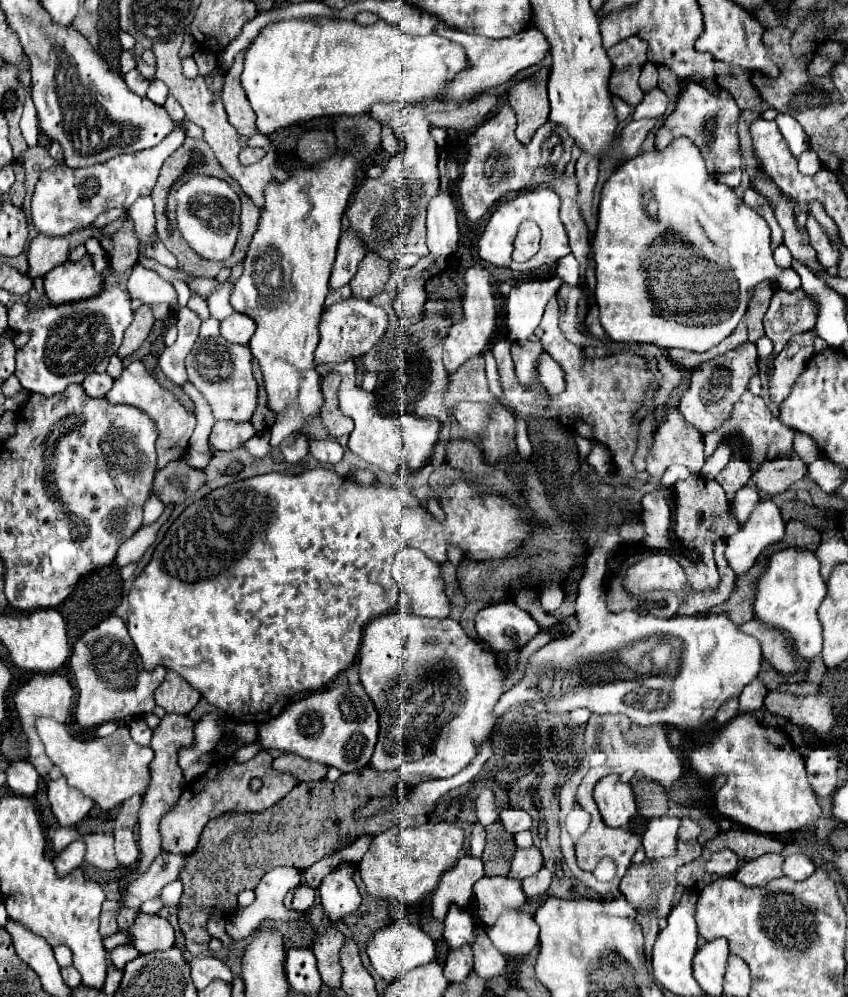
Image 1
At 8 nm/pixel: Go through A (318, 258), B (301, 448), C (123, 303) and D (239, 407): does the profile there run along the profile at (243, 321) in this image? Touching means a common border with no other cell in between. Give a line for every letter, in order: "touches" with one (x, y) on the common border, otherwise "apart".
A: touches (251, 319)
B: apart
C: apart
D: touches (232, 342)

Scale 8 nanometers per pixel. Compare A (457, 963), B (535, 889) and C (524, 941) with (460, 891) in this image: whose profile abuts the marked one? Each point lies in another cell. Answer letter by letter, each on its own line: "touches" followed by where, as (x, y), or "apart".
A: apart
B: apart
C: apart

